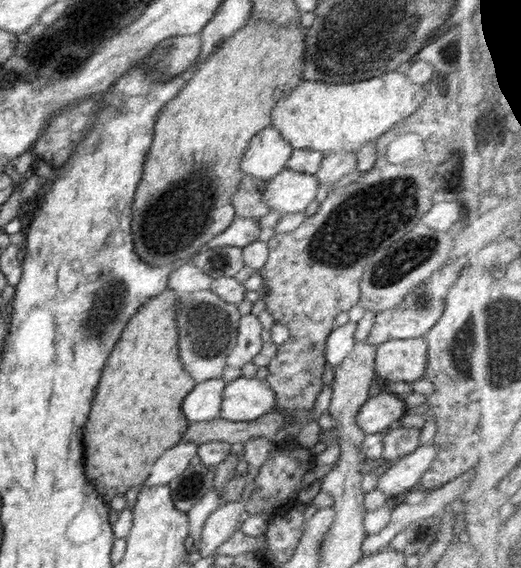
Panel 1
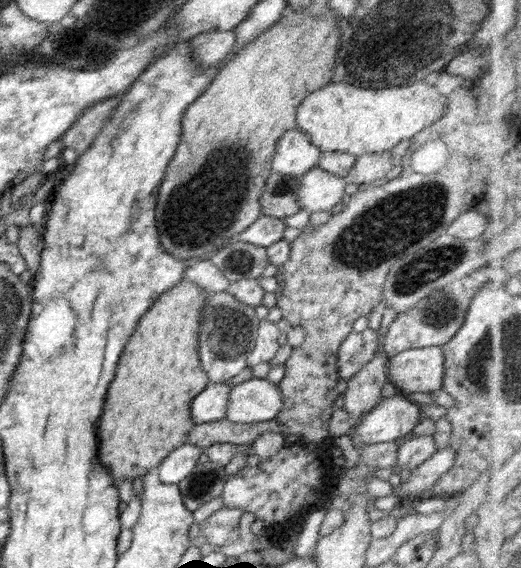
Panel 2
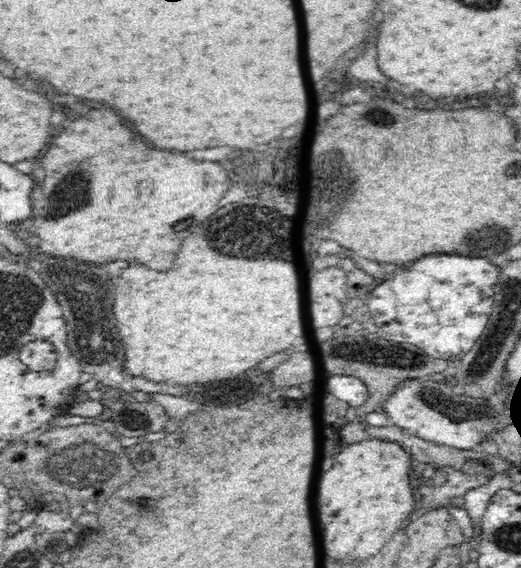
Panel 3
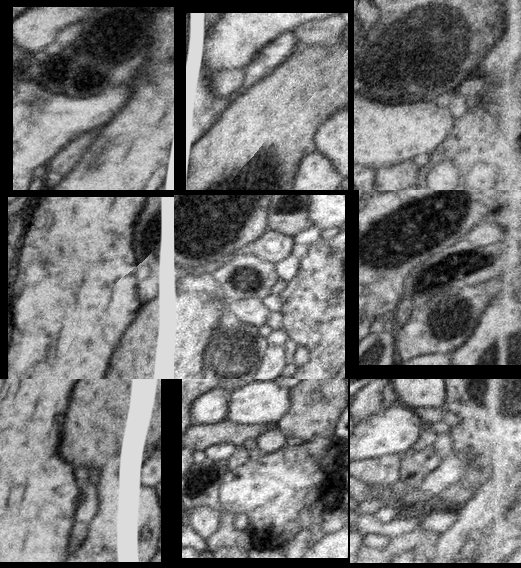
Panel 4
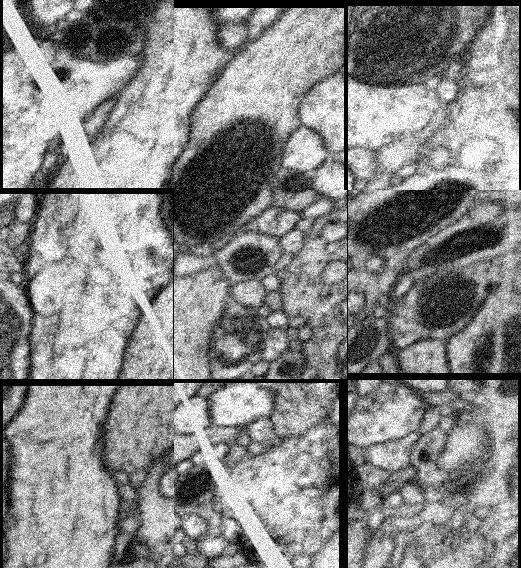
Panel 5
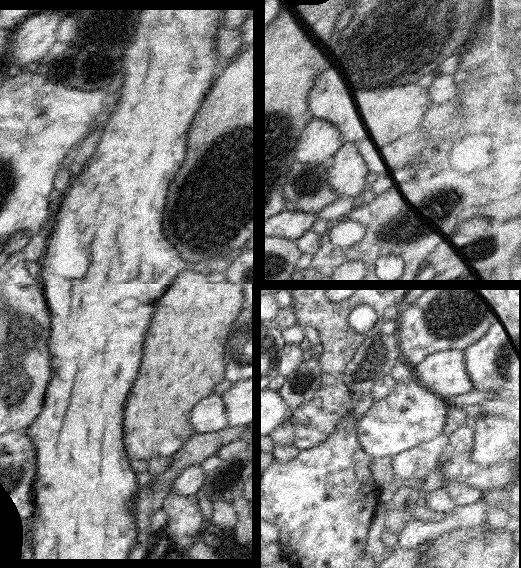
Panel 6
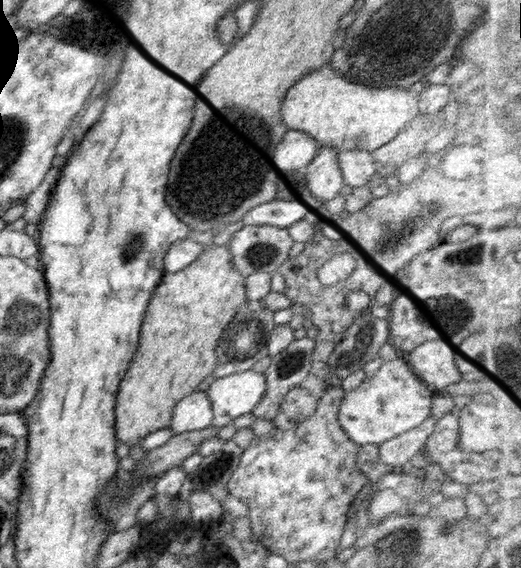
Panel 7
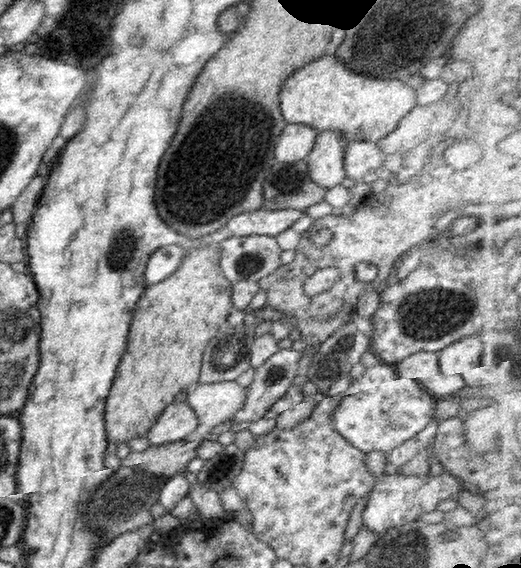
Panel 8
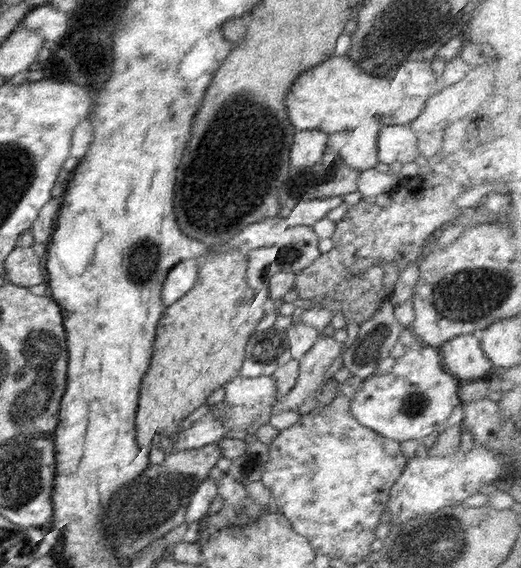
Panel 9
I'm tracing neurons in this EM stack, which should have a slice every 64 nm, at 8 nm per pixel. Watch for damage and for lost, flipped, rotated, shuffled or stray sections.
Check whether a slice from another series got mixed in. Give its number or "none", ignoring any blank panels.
3

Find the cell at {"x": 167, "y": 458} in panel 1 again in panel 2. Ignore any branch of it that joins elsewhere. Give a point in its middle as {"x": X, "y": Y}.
{"x": 175, "y": 469}

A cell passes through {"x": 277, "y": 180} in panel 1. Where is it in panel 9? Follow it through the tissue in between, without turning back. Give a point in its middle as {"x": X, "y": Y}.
{"x": 357, "y": 142}

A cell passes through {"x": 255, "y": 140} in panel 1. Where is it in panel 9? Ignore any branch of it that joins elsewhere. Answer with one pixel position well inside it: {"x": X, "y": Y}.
{"x": 308, "y": 150}

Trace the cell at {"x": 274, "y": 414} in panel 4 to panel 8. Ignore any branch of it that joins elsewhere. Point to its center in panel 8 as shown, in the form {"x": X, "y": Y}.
{"x": 215, "y": 404}

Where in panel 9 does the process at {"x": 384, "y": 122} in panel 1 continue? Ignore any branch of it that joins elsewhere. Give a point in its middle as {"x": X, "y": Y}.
{"x": 337, "y": 96}

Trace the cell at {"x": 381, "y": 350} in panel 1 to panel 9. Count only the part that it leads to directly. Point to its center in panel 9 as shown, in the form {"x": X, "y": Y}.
{"x": 463, "y": 357}

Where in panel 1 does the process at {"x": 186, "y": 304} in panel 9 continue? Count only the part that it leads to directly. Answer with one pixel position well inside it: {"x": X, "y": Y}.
{"x": 137, "y": 417}

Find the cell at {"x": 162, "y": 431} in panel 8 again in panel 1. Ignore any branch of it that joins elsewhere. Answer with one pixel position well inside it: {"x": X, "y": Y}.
{"x": 204, "y": 403}

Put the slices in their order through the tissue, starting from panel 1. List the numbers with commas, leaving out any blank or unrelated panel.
1, 2, 4, 5, 6, 7, 8, 9

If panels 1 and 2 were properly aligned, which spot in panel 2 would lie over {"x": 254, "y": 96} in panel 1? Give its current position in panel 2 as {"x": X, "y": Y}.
{"x": 283, "y": 98}

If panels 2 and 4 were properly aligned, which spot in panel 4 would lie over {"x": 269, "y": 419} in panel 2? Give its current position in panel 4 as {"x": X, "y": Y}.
{"x": 276, "y": 421}

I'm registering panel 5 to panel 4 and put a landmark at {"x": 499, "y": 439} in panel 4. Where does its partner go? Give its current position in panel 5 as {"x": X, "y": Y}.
{"x": 499, "y": 420}

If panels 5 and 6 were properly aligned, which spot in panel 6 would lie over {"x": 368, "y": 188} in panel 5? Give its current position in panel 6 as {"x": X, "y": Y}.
{"x": 380, "y": 181}

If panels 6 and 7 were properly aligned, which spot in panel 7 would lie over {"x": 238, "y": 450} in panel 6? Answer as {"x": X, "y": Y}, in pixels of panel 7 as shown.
{"x": 225, "y": 446}

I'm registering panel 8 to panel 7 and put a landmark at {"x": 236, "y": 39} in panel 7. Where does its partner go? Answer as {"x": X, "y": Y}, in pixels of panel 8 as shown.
{"x": 233, "y": 35}

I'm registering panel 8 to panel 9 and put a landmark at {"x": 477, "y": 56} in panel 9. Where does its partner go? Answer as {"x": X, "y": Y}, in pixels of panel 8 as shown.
{"x": 455, "y": 77}

